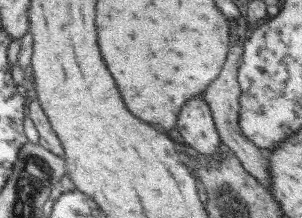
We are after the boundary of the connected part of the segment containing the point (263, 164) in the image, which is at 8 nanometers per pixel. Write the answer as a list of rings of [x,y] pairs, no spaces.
[[[245,43],[230,46],[230,53],[227,61],[224,63],[222,73],[211,83],[211,87],[207,89],[207,99],[211,111],[219,130],[222,143],[225,149],[232,150],[240,160],[244,167],[253,174],[267,189],[273,192],[273,180],[271,180],[271,162],[267,158],[266,149],[259,147],[255,142],[251,141],[244,133],[240,124],[240,111],[242,110],[242,84],[239,81],[239,66],[242,63],[243,52],[245,52]]]

